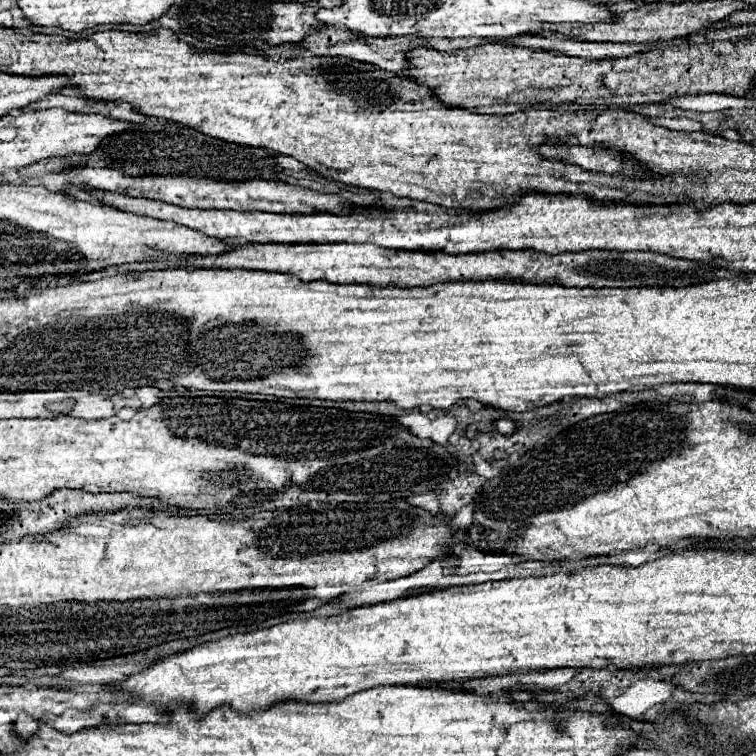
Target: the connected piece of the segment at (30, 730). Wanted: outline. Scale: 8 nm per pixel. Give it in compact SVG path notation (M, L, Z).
M22 714L20 720L14 724L14 728L16 728L16 732L18 732L20 736L30 738L30 734L34 734L34 732L40 728L40 724L42 724L42 720L32 720L30 716Z

